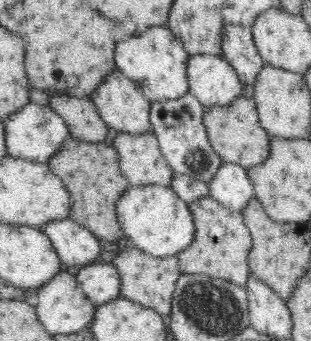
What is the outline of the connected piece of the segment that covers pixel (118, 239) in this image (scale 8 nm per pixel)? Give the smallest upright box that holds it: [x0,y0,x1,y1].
[47,136,131,244]

